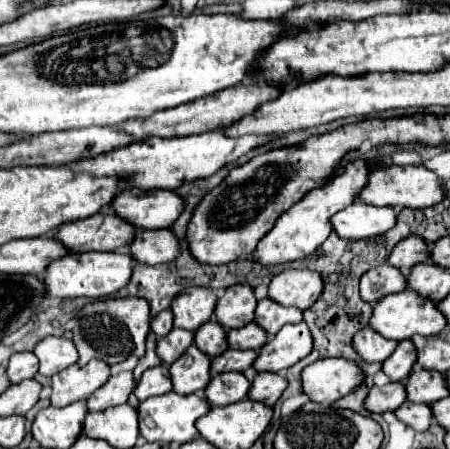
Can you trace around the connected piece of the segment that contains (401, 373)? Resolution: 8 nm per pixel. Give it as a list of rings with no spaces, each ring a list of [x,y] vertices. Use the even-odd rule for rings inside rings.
[[[410,339],[398,343],[396,351],[382,363],[382,369],[390,375],[392,381],[406,381],[416,365],[416,347]]]

